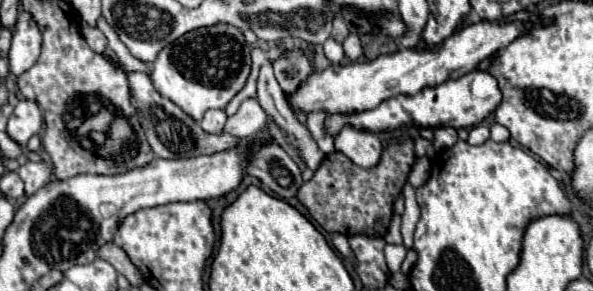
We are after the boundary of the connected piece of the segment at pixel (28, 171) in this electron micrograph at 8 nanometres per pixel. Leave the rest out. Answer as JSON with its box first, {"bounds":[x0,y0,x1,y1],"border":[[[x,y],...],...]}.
{"bounds":[18,161,52,195],"border":[[[28,161],[18,169],[18,175],[24,181],[26,195],[32,195],[34,191],[38,191],[40,187],[44,187],[50,181],[52,171],[46,161]]]}

